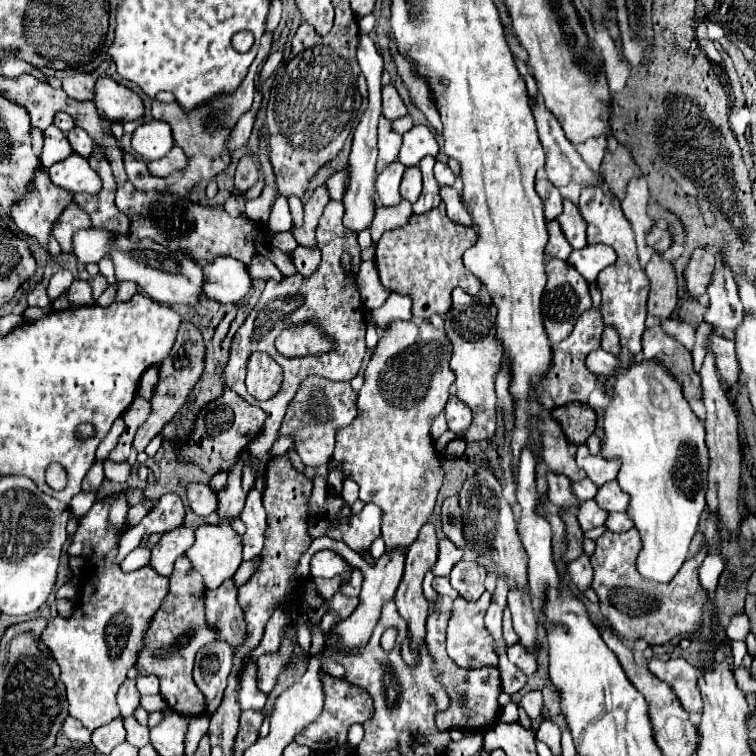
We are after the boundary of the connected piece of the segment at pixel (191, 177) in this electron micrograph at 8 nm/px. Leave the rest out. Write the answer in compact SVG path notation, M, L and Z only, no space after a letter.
M264 32L260 48L258 48L258 56L256 56L250 66L248 76L244 78L244 82L238 86L238 94L220 94L220 98L212 98L212 102L206 102L204 106L198 106L196 110L192 110L192 114L184 114L184 110L180 110L178 102L170 102L168 104L168 102L156 102L154 100L154 104L152 104L153 118L170 125L175 145L180 146L188 154L190 164L188 164L186 170L176 172L174 176L158 178L158 176L148 174L146 162L136 160L132 154L124 152L126 170L130 174L130 182L134 184L134 188L138 188L138 190L154 188L158 192L170 192L170 194L176 194L176 196L184 198L184 196L190 196L190 190L192 190L192 186L196 182L200 182L200 180L212 180L212 176L216 176L222 170L226 170L226 166L230 164L228 140L230 140L232 130L238 124L240 116L252 108L254 92L256 92L257 72L259 74L259 68L261 68L262 62L266 60L266 56L270 52L270 44L272 44L272 34Z

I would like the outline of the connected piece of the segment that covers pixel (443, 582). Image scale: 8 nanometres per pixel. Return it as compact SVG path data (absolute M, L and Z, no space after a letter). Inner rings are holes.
M434 578L434 582L432 582L432 586L434 586L434 590L440 594L440 596L450 596L450 598L458 598L458 592L450 586L450 582L448 582L448 578Z

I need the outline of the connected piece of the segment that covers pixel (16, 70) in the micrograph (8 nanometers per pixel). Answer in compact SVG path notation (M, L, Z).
M6 56L6 58L2 60L2 74L8 76L8 78L20 78L20 76L24 76L24 74L32 74L32 76L38 78L38 80L46 80L46 74L44 74L44 72L40 72L38 68L26 64L26 62L22 62L22 60L16 60L16 58L12 58L12 56Z

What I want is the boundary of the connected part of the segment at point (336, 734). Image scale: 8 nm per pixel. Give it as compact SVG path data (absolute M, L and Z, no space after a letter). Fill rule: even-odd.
M324 674L324 692L326 692L326 700L324 700L324 710L322 710L320 718L294 740L296 744L308 746L314 752L316 750L330 752L340 744L348 744L348 728L358 722L360 724L368 722L368 718L372 718L372 714L374 714L372 698L368 698L368 692L360 690L360 686L352 686L344 678L334 678L334 676Z

